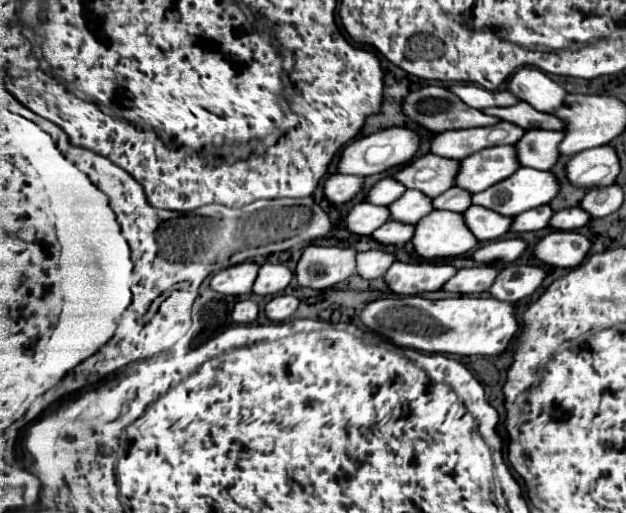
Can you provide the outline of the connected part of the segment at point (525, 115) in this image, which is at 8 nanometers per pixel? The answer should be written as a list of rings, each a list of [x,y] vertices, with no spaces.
[[[517,102],[515,106],[509,106],[509,108],[487,108],[483,112],[489,116],[495,116],[499,120],[513,122],[515,126],[519,126],[523,130],[531,130],[531,128],[563,130],[563,120],[559,120],[547,112],[537,112],[535,108],[527,106],[525,102]]]

